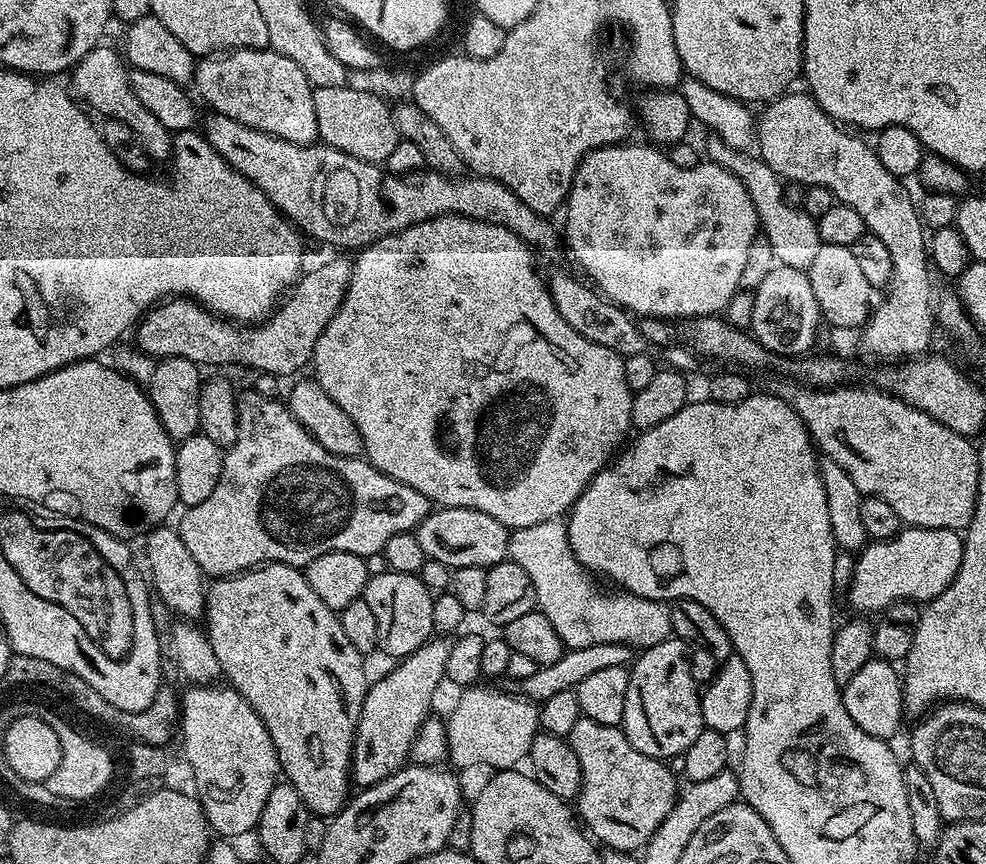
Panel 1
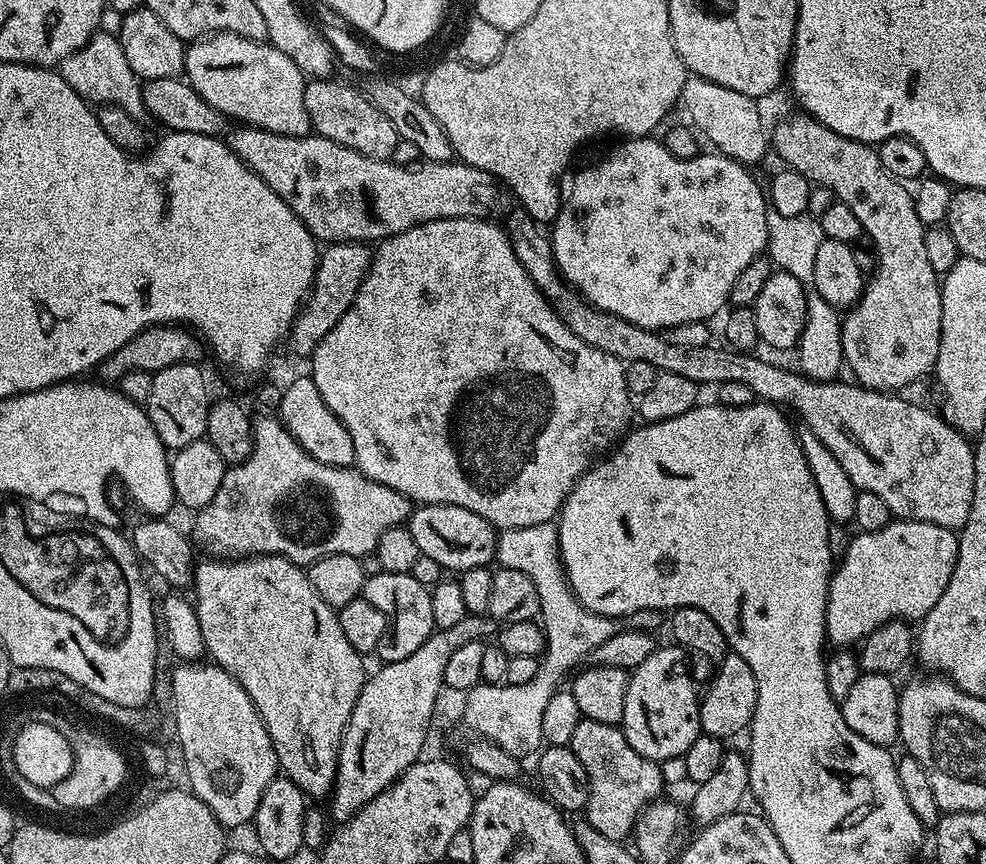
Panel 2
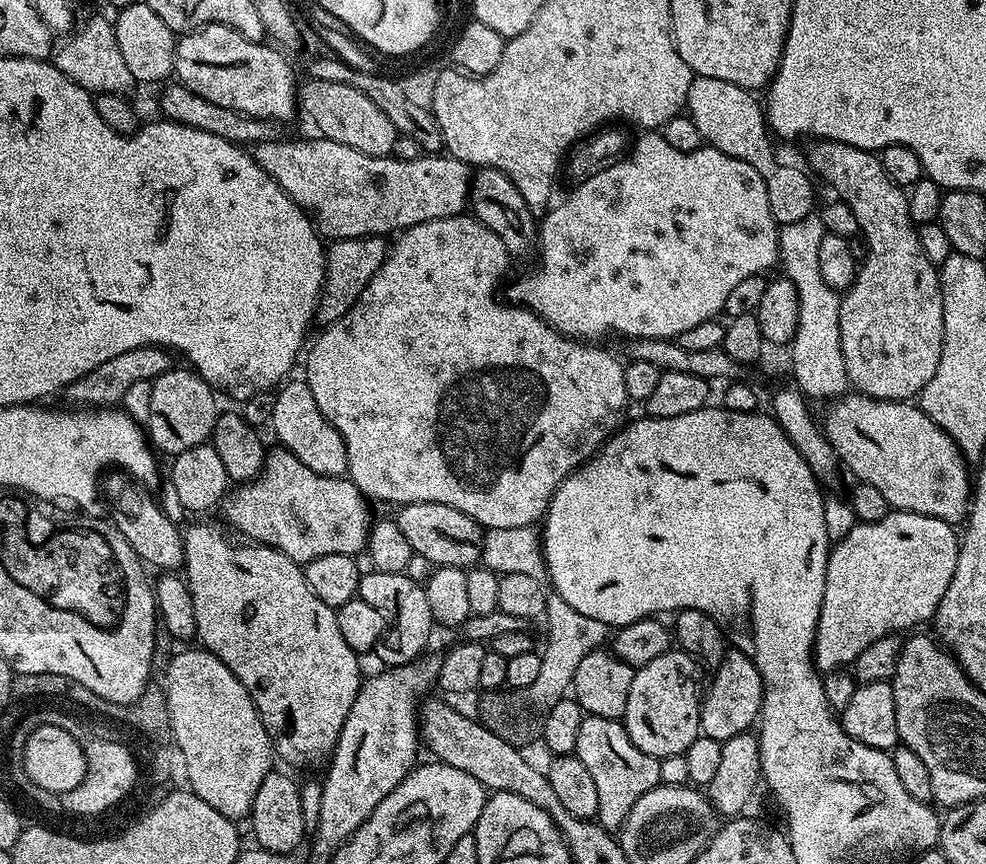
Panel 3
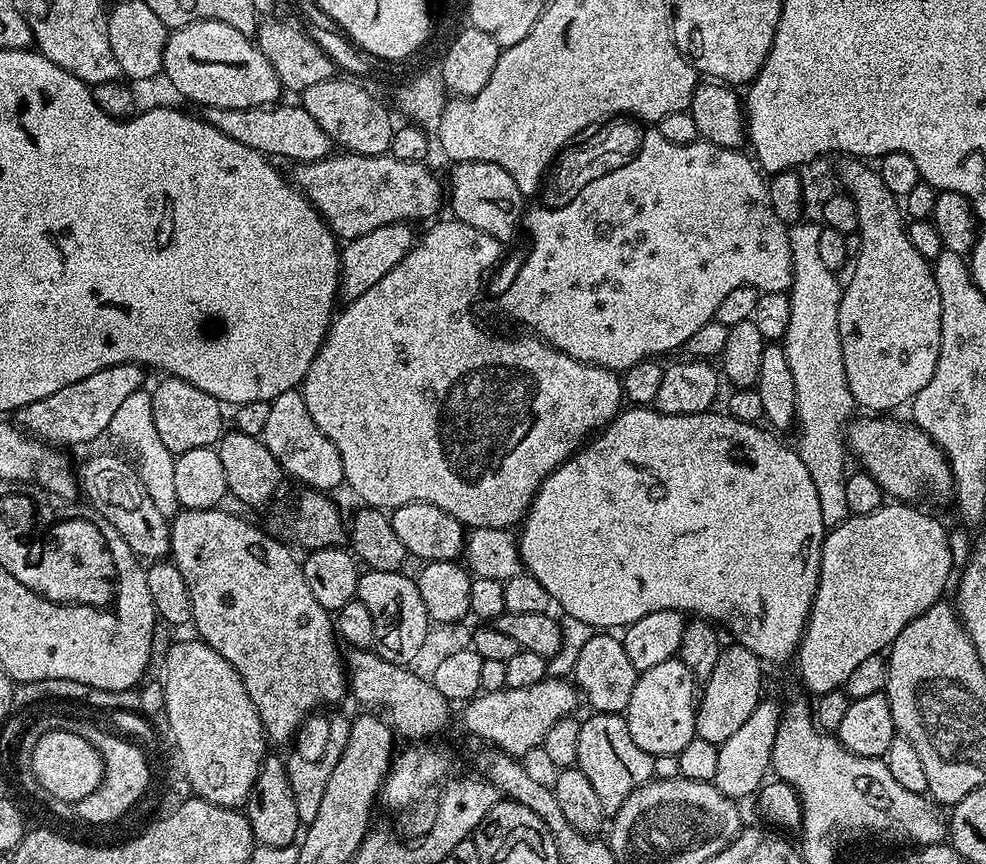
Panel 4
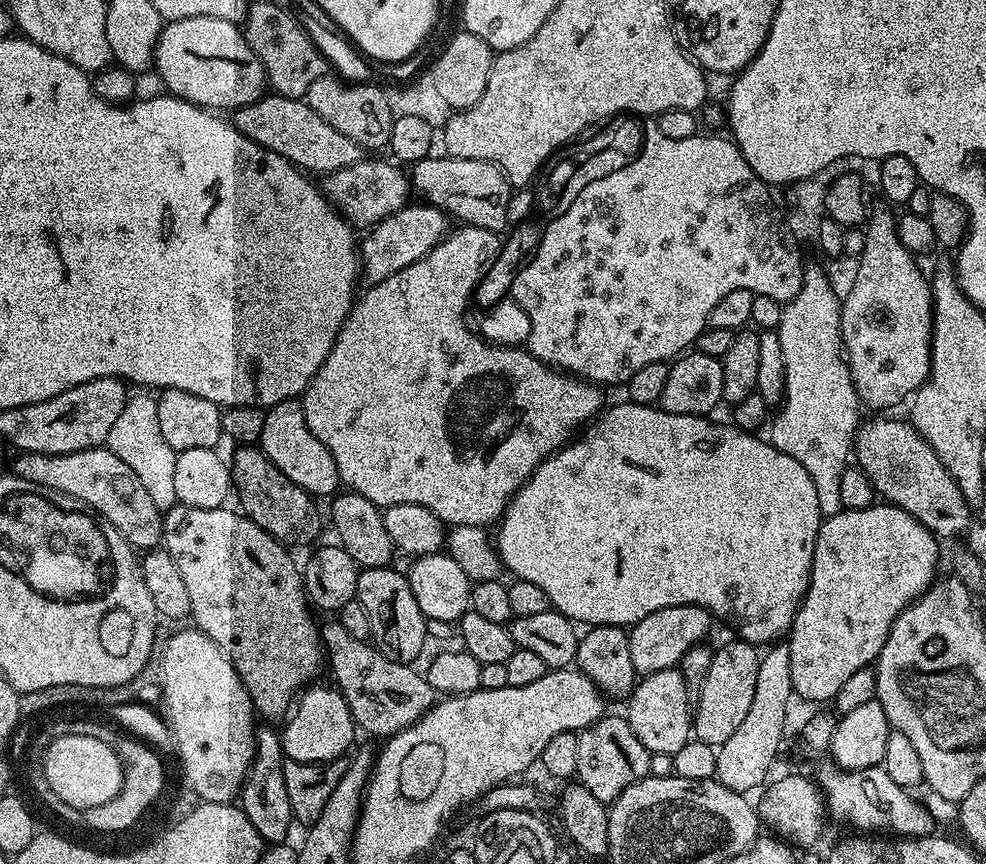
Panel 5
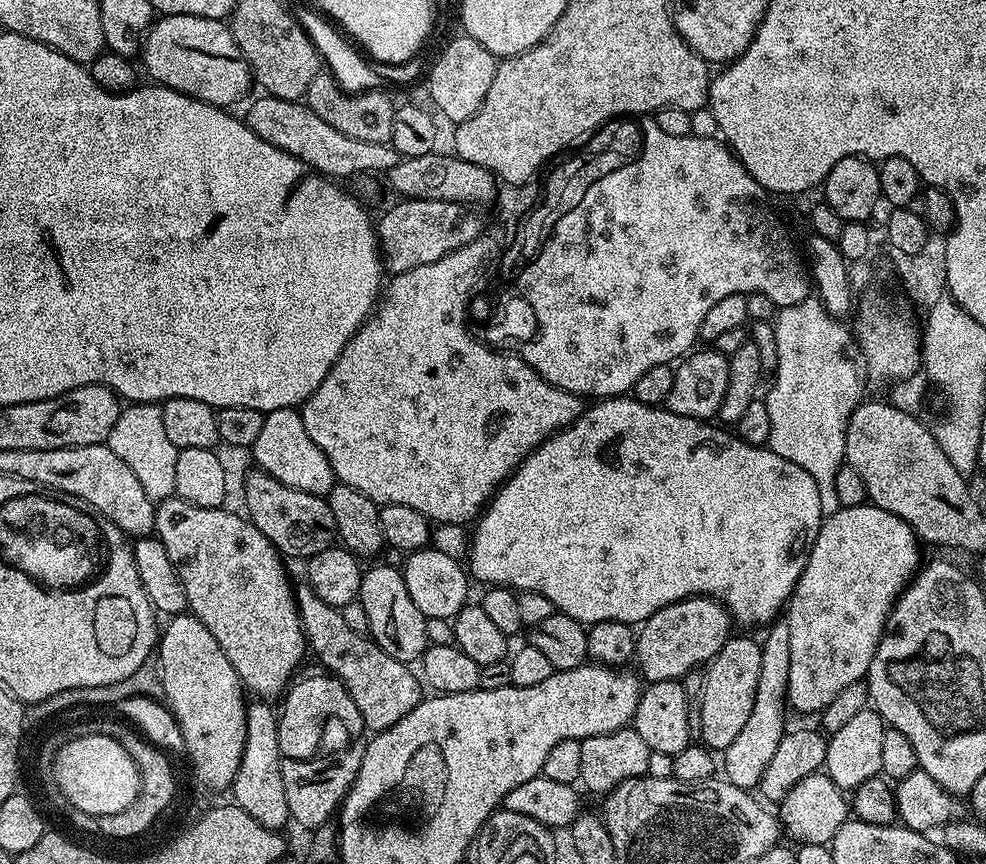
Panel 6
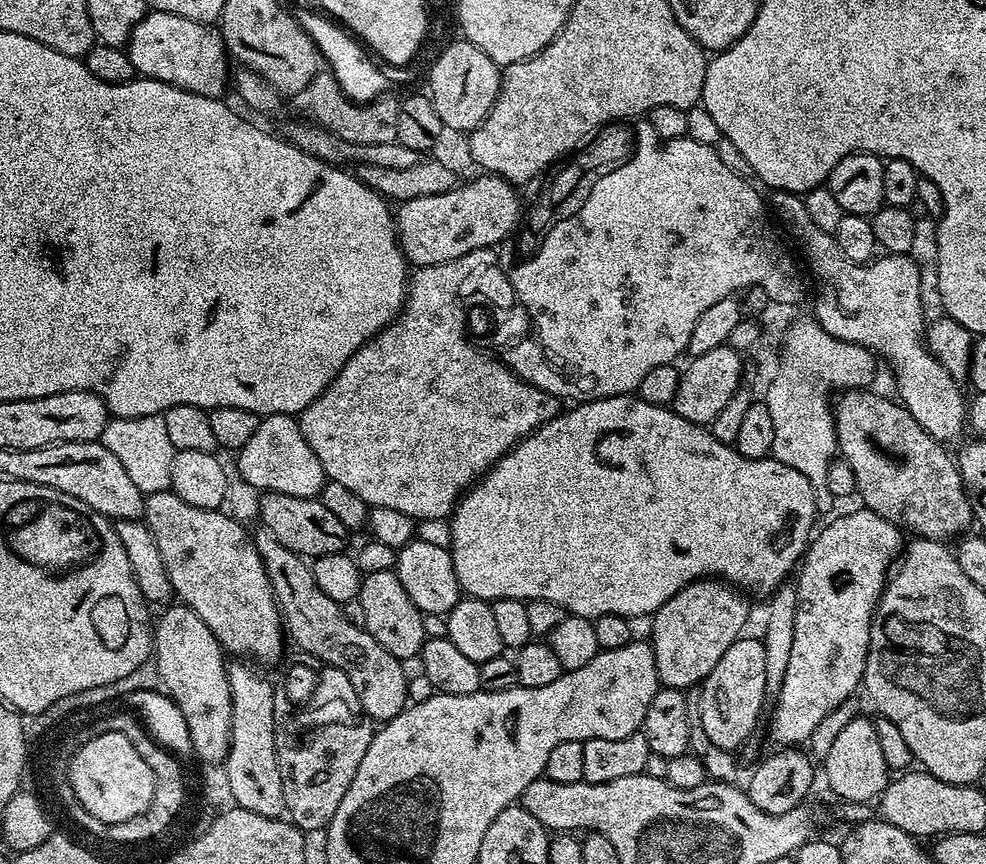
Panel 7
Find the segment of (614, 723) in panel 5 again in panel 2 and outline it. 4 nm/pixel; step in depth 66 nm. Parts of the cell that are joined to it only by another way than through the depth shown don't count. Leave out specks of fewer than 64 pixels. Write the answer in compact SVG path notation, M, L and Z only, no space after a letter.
M580 719L570 747L578 762L582 762L590 782L590 798L586 809L590 826L594 826L594 830L601 834L606 834L606 838L627 841L627 836L629 839L633 835L641 812L652 801L661 799L663 792L660 791L664 788L661 765L638 754L615 724Z

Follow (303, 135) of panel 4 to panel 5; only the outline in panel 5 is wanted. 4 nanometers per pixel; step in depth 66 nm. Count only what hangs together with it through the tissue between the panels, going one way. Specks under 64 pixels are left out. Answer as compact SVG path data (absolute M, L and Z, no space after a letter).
M265 94L259 100L235 109L230 122L239 132L246 134L250 142L286 158L293 166L308 174L337 172L346 166L354 166L366 156L365 149L358 142L350 142L346 134L338 134L338 130L318 118L318 114L314 114L314 110L310 110L303 99Z

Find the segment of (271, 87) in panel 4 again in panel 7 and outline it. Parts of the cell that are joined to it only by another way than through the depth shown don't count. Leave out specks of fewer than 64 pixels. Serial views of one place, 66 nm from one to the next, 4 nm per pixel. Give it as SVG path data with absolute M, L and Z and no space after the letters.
M149 11L134 26L126 51L134 62L137 73L145 80L161 80L194 94L223 97L224 87L229 87L230 57L224 39L212 24L194 22L178 14Z

